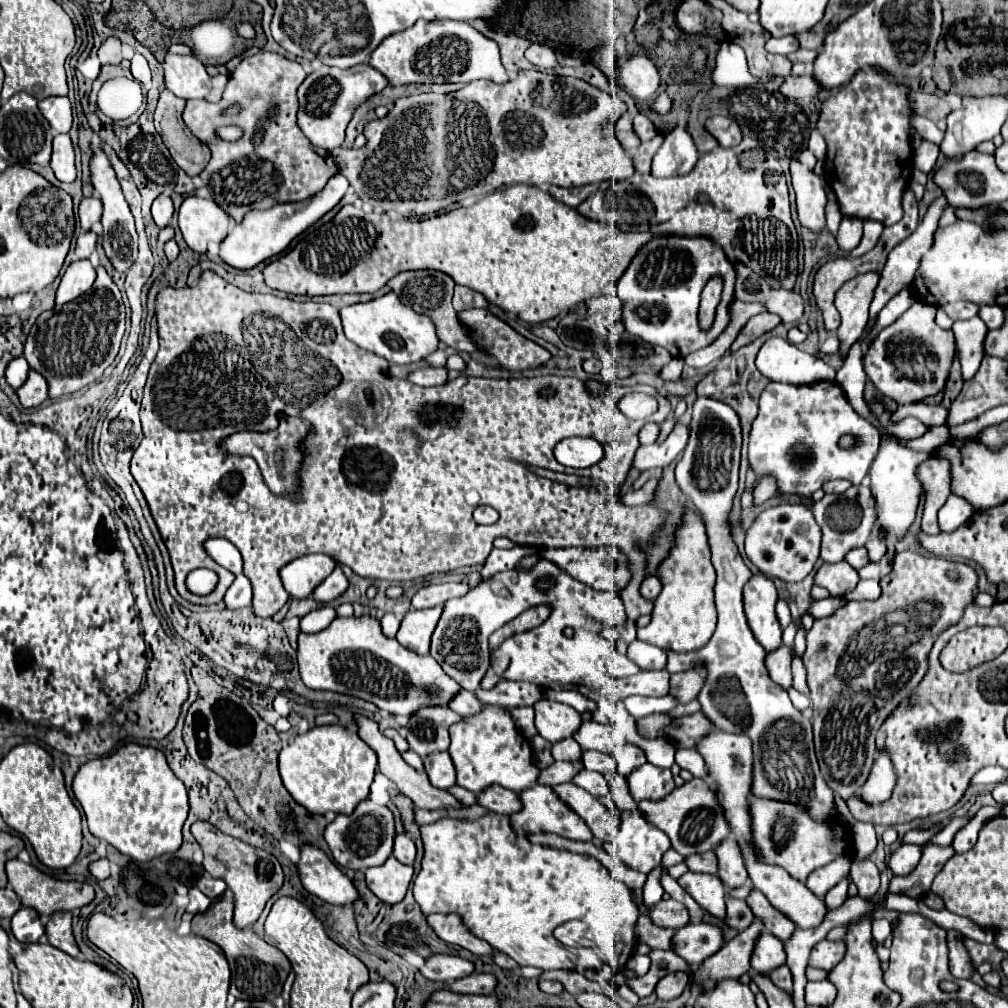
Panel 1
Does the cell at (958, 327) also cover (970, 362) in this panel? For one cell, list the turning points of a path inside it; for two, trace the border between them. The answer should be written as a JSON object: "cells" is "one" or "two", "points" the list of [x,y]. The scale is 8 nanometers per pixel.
{"cells":"one","points":[[968,361]]}

